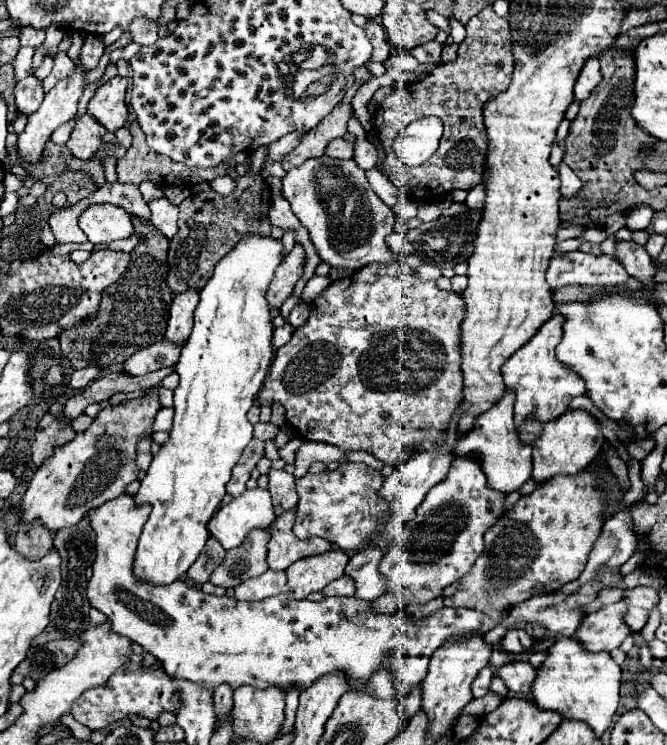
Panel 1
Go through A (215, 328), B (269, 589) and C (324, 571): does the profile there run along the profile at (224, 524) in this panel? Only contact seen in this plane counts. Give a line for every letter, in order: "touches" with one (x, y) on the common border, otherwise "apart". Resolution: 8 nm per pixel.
A: touches (207, 524)
B: apart
C: apart

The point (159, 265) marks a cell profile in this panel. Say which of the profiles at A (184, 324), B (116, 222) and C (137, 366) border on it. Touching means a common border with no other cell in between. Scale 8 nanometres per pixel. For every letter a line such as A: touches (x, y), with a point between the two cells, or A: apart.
A: touches (168, 315)
B: touches (131, 224)
C: touches (142, 347)

